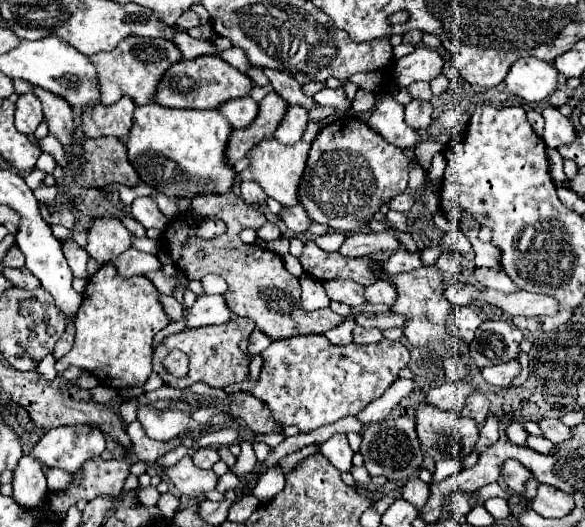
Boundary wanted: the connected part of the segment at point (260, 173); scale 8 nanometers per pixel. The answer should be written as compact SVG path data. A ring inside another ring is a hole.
M274 137L264 139L262 143L256 143L248 151L248 161L250 165L240 173L242 181L256 181L262 185L266 195L274 197L282 205L296 205L298 203L298 183L302 179L306 159L308 159L308 147L310 143L298 141L296 145L280 145Z

